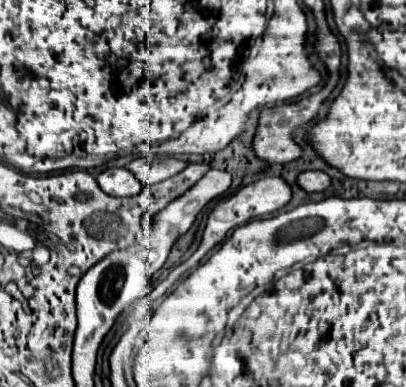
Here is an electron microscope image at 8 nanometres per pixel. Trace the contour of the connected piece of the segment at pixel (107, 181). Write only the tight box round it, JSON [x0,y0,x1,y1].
[97,167,143,197]

